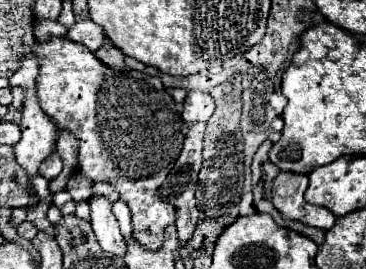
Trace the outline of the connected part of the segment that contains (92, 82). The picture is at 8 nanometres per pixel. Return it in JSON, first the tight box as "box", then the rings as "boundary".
{"box":[32,37,184,251],"boundary":[[[52,37],[46,43],[34,43],[32,51],[42,59],[40,73],[36,77],[38,103],[60,131],[68,129],[76,137],[78,173],[90,179],[92,183],[106,181],[114,185],[120,193],[120,201],[124,201],[130,207],[134,239],[142,247],[158,251],[164,243],[166,227],[170,227],[176,219],[174,207],[158,199],[158,187],[160,183],[164,183],[168,171],[176,163],[184,145],[182,119],[168,89],[162,85],[160,77],[152,77],[144,71],[110,69],[108,65],[100,63],[94,57],[94,53],[90,53],[84,45],[72,43],[66,37]]]}

